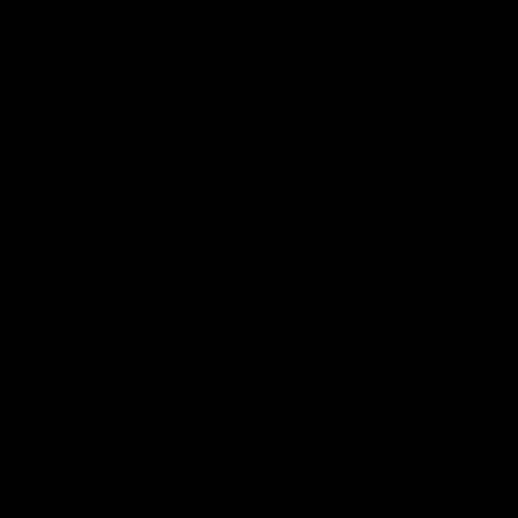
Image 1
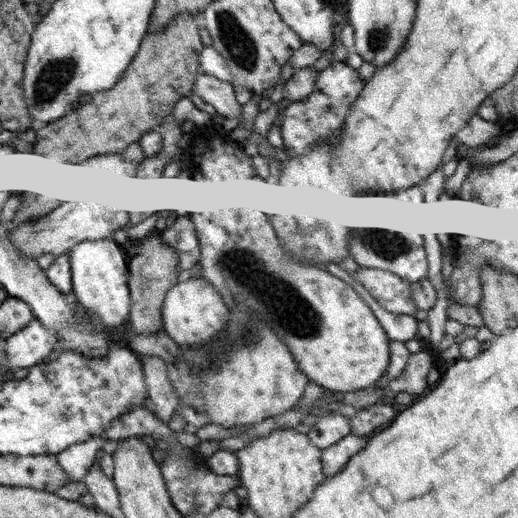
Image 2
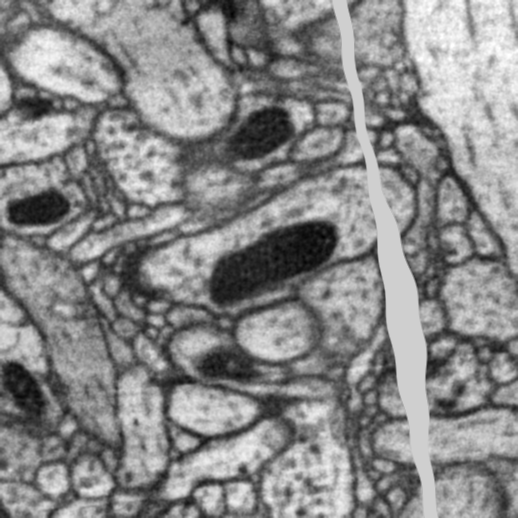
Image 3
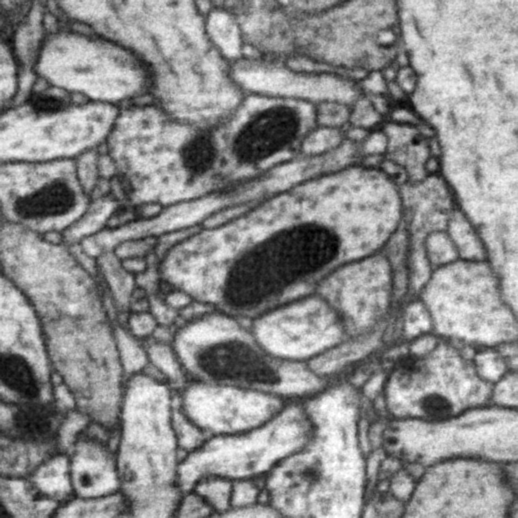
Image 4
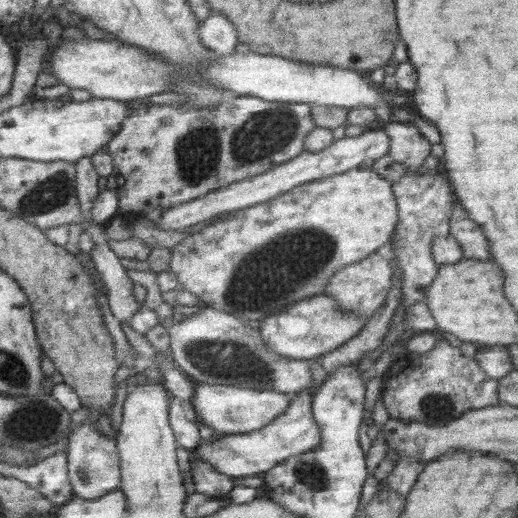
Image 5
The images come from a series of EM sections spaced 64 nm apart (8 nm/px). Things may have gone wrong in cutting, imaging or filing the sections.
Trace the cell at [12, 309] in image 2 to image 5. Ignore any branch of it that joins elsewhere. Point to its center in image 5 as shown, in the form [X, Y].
[207, 481]

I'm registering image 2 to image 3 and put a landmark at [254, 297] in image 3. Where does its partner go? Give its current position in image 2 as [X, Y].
[225, 289]

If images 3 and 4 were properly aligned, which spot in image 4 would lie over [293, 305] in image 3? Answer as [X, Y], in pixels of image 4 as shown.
[301, 304]

